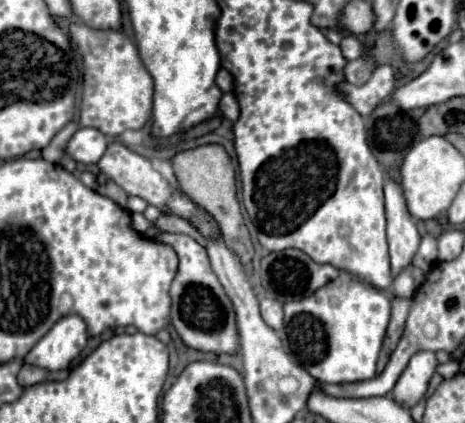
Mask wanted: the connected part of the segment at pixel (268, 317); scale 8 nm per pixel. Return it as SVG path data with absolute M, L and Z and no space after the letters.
M262 299L260 313L266 325L270 325L272 329L282 329L282 303L278 303L276 299Z

